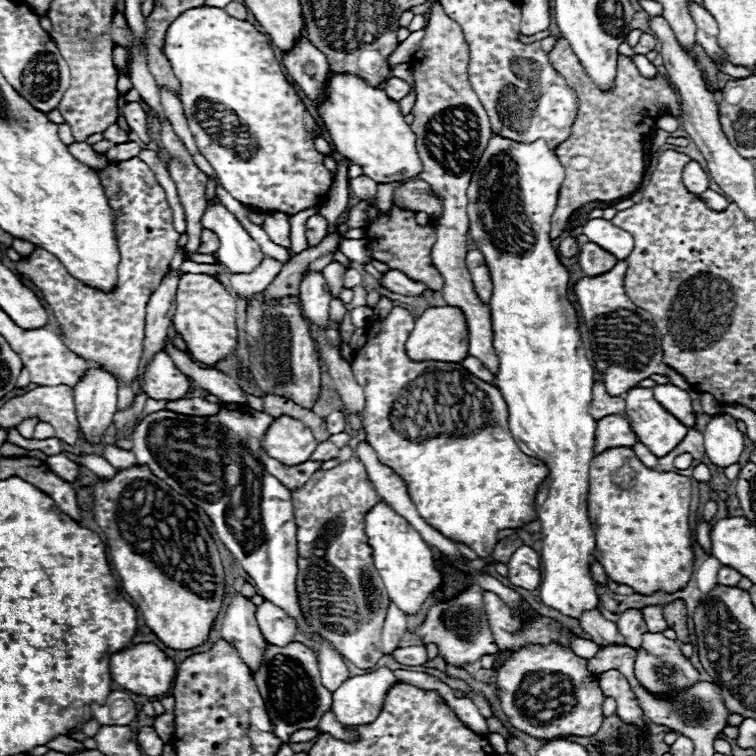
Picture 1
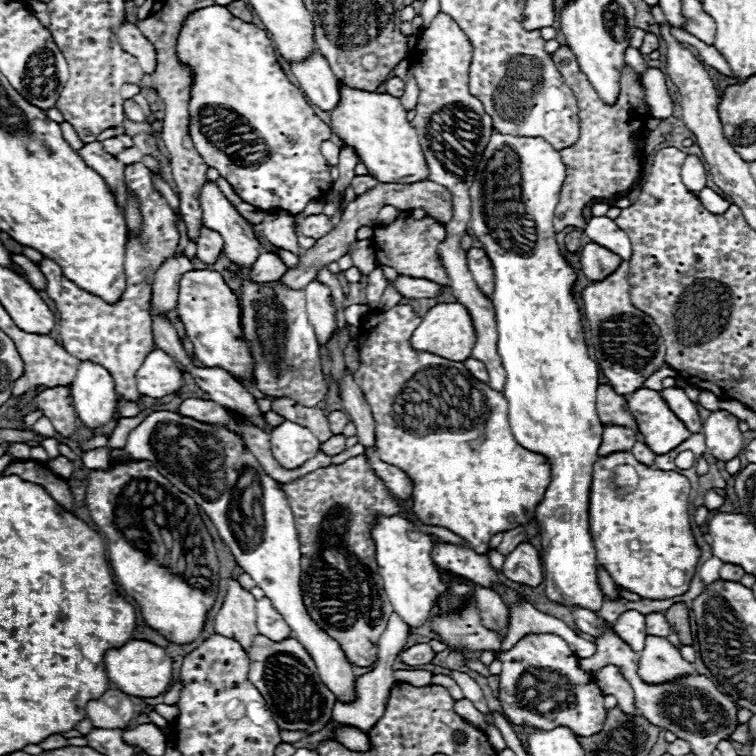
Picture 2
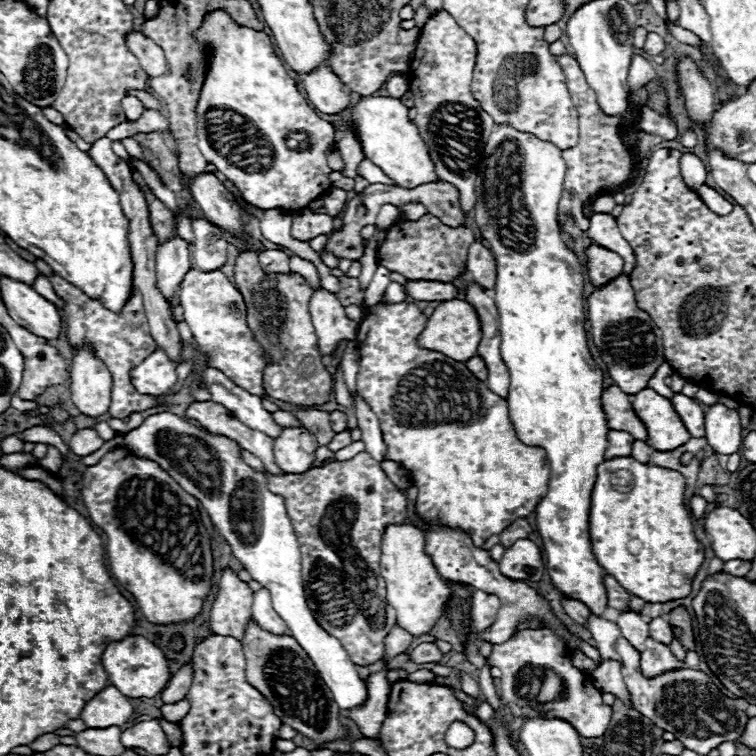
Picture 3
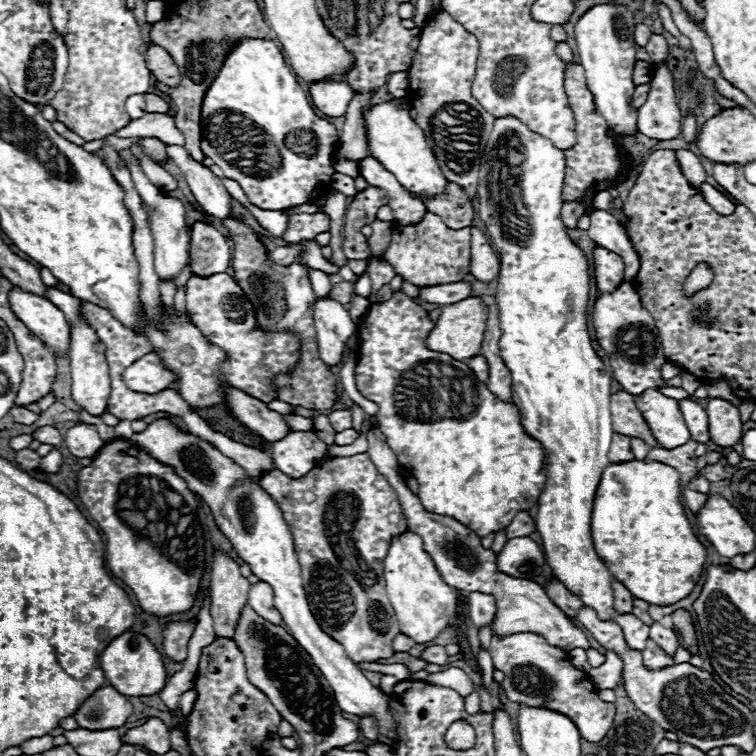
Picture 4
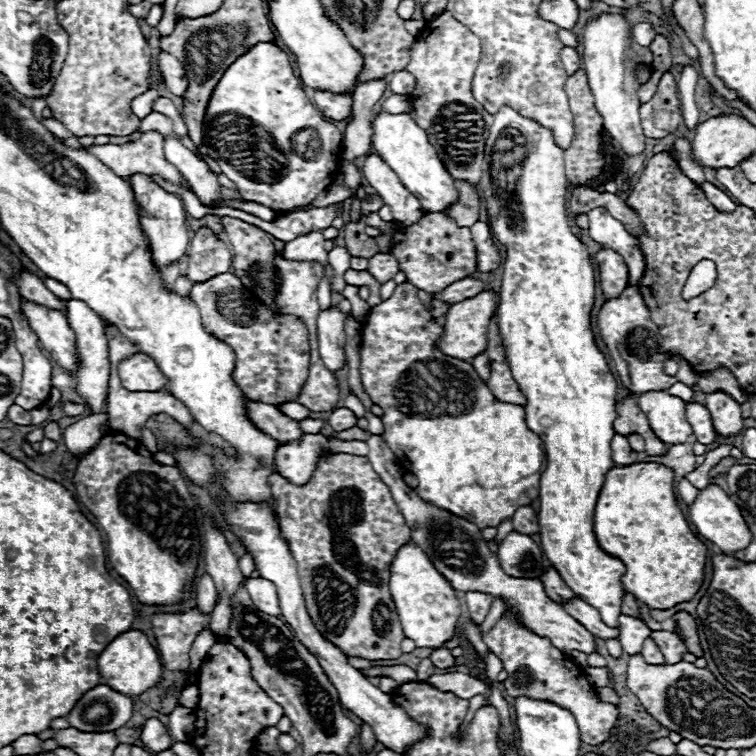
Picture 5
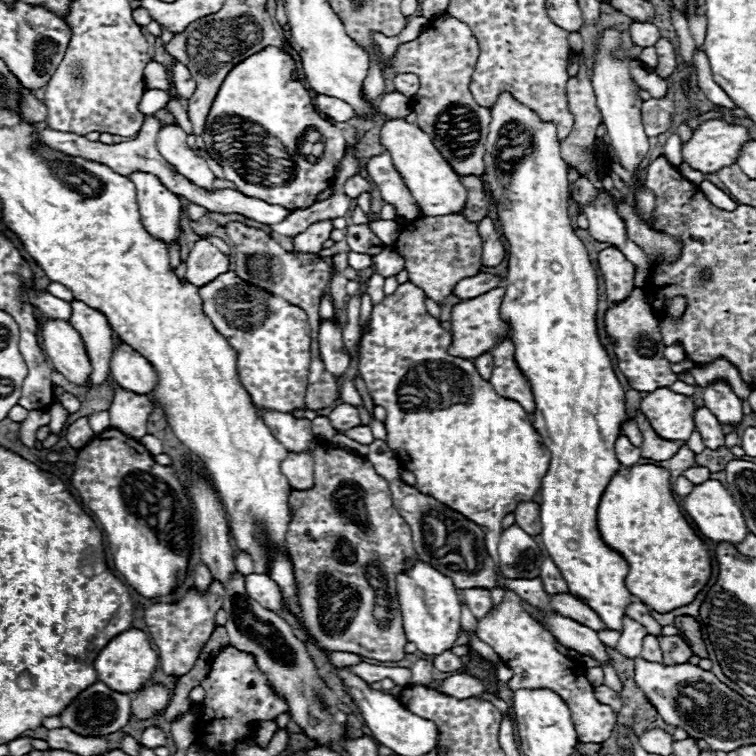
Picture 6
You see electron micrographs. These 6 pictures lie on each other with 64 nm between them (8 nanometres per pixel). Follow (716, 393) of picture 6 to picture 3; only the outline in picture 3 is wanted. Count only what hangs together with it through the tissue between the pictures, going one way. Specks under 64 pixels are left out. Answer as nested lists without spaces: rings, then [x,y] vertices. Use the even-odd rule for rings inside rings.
[[[722,404],[710,406],[704,418],[704,436],[716,454],[736,454],[744,440],[738,412]]]

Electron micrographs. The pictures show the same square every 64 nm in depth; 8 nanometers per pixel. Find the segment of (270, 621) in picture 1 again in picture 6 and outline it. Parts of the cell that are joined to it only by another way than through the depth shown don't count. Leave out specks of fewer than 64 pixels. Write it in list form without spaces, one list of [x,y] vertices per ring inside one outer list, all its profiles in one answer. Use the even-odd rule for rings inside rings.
[[[248,574],[246,576],[246,590],[252,600],[256,600],[262,608],[268,608],[272,612],[278,612],[280,606],[280,590],[274,580],[270,580],[266,574]]]

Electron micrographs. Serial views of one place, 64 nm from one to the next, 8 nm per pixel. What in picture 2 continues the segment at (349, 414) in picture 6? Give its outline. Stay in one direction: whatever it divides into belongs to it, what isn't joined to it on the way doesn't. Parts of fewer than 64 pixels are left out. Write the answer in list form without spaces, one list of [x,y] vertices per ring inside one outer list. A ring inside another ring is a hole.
[[[334,410],[328,414],[328,420],[330,420],[330,428],[334,434],[342,434],[344,426],[348,424],[348,414],[346,412],[340,412],[340,410]]]

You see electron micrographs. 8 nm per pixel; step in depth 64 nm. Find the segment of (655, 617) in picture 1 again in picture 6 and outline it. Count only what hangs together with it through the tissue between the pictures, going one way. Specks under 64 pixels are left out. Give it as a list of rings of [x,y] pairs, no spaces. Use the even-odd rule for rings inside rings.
[[[656,636],[660,640],[660,650],[664,654],[664,664],[684,664],[692,656],[690,646],[682,636]]]

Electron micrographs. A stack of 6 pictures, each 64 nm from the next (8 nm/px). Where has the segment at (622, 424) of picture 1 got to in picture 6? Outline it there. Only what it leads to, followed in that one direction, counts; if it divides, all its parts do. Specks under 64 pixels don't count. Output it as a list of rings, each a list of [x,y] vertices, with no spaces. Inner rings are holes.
[[[622,434],[616,438],[614,452],[616,452],[616,458],[620,460],[622,466],[634,466],[640,460],[640,448],[632,446],[630,440],[626,436],[622,436]]]

